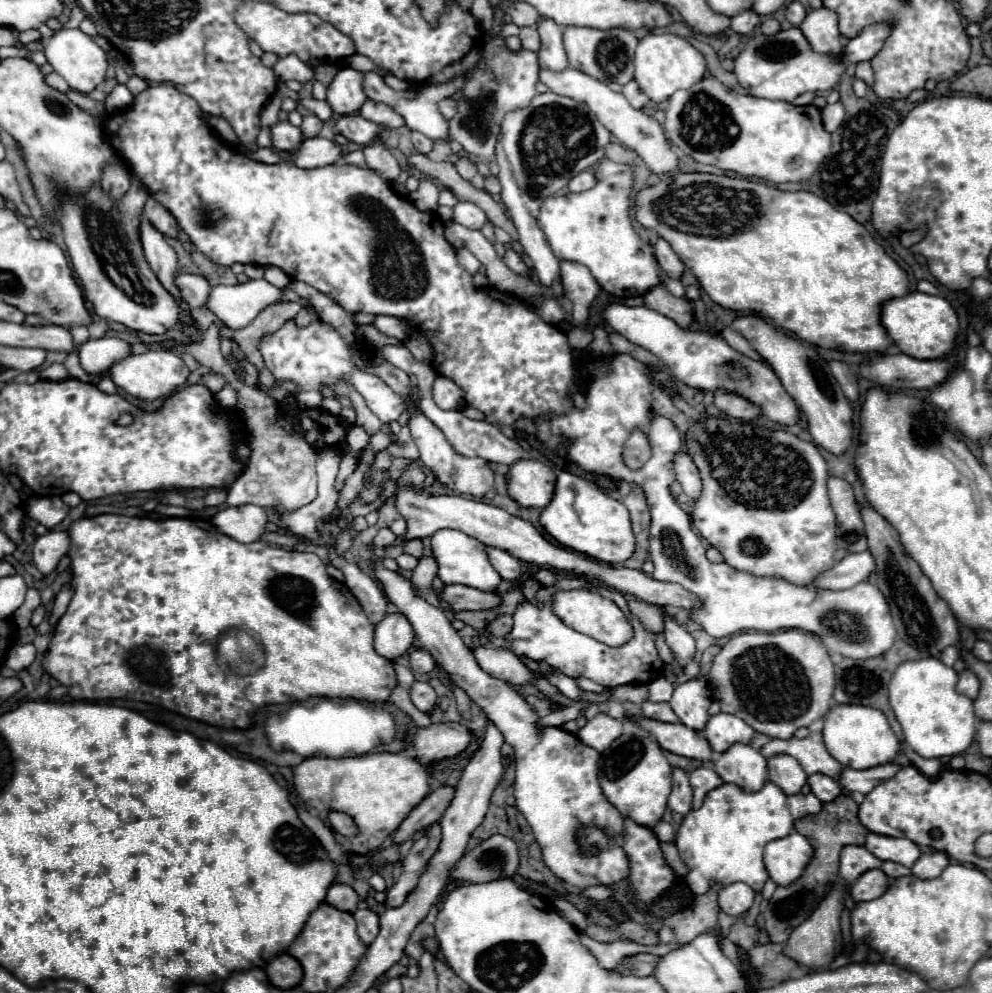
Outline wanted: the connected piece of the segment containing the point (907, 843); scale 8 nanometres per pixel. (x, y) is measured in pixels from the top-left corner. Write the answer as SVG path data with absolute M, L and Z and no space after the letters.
M868 833L866 849L882 861L894 861L904 867L912 867L914 861L918 861L918 857L922 855L920 847L914 845L910 839L880 837L876 833Z

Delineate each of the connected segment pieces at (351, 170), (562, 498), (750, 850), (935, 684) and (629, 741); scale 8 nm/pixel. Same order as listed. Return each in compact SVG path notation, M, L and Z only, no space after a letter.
M168 83L150 85L146 91L136 95L136 99L134 99L134 103L128 111L108 117L108 121L104 125L104 135L116 147L120 157L128 163L128 167L134 171L134 175L146 185L146 189L150 191L150 197L160 201L176 217L180 229L184 229L188 233L188 237L192 239L196 249L202 251L210 261L214 261L218 265L232 265L232 263L244 263L244 265L254 263L254 265L264 265L264 267L276 265L290 279L304 281L304 283L316 287L318 291L326 293L330 299L334 299L348 313L392 315L392 317L400 317L400 319L408 321L414 327L414 331L420 331L430 341L432 353L434 353L432 355L432 367L436 369L436 373L452 379L464 391L466 405L482 411L486 415L486 421L492 423L492 425L506 425L506 423L514 425L522 417L532 419L534 423L538 419L550 421L552 417L566 415L574 409L574 395L580 391L580 385L578 385L578 379L576 379L576 365L574 365L574 355L572 355L572 347L568 343L568 337L560 329L556 329L554 325L546 323L520 297L500 293L492 287L486 287L486 289L474 287L472 275L466 273L458 265L456 251L444 237L444 221L440 219L438 213L424 213L424 211L416 209L410 199L394 193L392 187L372 169L360 169L356 165L342 165L342 163L334 163L334 165L326 165L326 167L318 167L318 169L298 169L296 165L290 165L290 163L264 165L264 163L252 161L246 155L232 149L230 145L226 145L224 141L220 141L210 131L202 111L198 111L198 109L200 109L198 103L190 95L180 93L174 85L168 85Z
M568 471L558 473L554 499L542 511L540 523L560 545L610 565L624 563L634 553L636 541L628 509L620 501L608 497L594 482L586 481Z
M724 783L712 789L704 805L690 811L676 835L676 847L680 859L688 867L684 883L694 895L708 893L716 883L730 885L742 881L756 893L762 891L768 881L768 871L762 863L764 845L782 839L790 833L790 797L782 793L774 783L766 783L758 793L744 793L732 783Z
M936 657L902 663L890 681L890 705L902 725L904 741L922 757L962 755L976 733L974 701L956 693L958 675Z
M622 735L616 745L600 757L600 785L606 799L634 823L654 829L666 811L672 791L672 767L664 757L660 745L650 737Z

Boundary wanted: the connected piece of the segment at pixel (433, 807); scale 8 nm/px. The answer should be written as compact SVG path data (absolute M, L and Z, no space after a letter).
M440 785L436 791L432 791L420 805L416 805L410 815L400 823L400 827L394 831L392 839L394 843L406 843L412 839L416 833L424 831L432 823L442 819L442 813L448 809L450 801L454 799L456 787L452 785Z

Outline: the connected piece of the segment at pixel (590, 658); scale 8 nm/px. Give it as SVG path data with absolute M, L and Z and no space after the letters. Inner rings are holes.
M564 573L564 575L556 575L554 587L540 587L536 593L536 599L538 599L538 603L542 603L542 607L536 607L534 603L524 601L522 605L518 605L516 613L512 615L514 627L506 635L506 641L508 641L514 655L526 657L532 661L544 661L552 669L556 669L572 679L586 677L586 679L592 679L594 683L600 683L604 687L618 687L618 685L630 685L630 683L650 683L662 675L664 663L660 661L660 657L656 653L654 633L648 633L642 629L640 621L628 611L628 605L626 605L626 599L622 597L622 593L618 593L614 589L606 589L606 587L596 587L596 585L592 585L592 581L588 581L584 577L574 577L574 575ZM566 589L590 589L590 591L614 601L628 617L628 621L634 629L634 637L620 647L608 647L592 637L586 637L578 631L566 627L552 611L552 595L558 591L566 591Z

